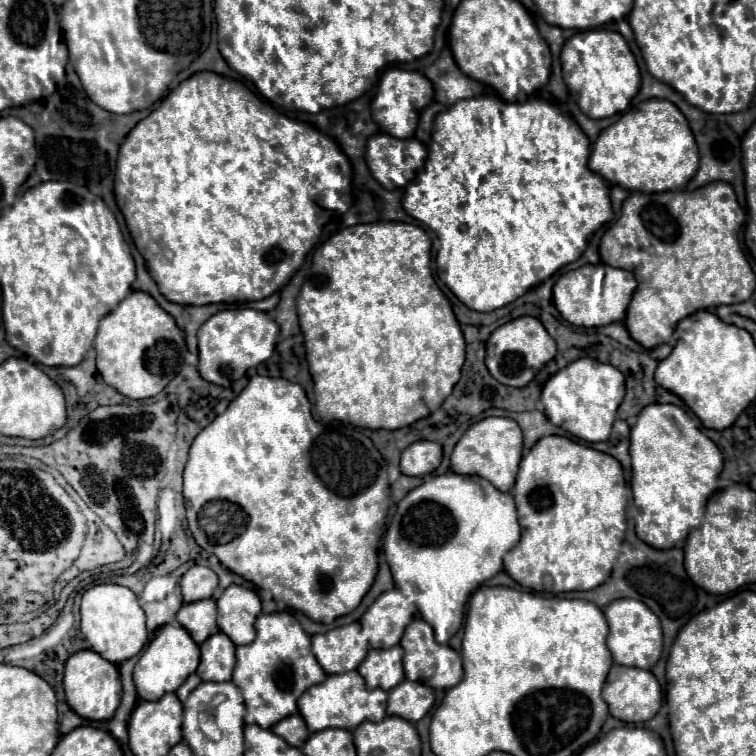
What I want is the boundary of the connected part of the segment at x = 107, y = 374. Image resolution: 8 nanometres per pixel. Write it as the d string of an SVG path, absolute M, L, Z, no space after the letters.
M133 291L111 313L107 313L101 319L95 337L95 351L97 351L97 369L107 385L115 387L129 399L147 399L157 395L175 377L183 361L183 355L187 353L187 347L183 331L175 325L175 319L169 313L165 313L149 293Z

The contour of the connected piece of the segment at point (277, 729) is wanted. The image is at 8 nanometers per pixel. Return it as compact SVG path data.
M301 715L285 717L285 721L279 721L273 727L273 733L283 737L285 741L289 741L289 745L297 745L297 747L301 747L309 737L309 729L307 729L307 725L305 725Z

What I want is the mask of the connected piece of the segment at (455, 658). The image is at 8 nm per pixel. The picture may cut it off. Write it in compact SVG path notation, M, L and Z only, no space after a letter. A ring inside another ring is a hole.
M413 619L407 625L405 637L401 639L401 647L405 649L403 667L405 667L405 677L409 681L419 681L419 683L429 685L433 689L449 689L463 679L461 655L455 649L451 649L449 645L439 645L435 641L431 625L425 623L423 619Z

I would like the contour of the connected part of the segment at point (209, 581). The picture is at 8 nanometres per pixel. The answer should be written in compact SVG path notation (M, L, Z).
M193 565L183 577L181 577L181 589L185 603L189 601L201 601L205 597L213 597L217 589L217 575L203 565Z

